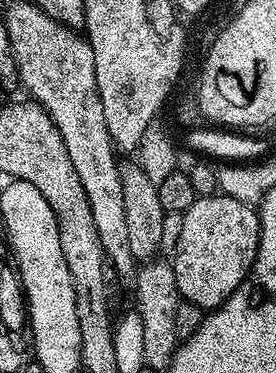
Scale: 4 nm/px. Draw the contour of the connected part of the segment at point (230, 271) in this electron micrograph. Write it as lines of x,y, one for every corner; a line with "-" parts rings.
198,196
182,213
180,242
172,253
176,286
182,300
204,310
220,307
250,274
258,253
258,212
231,196

